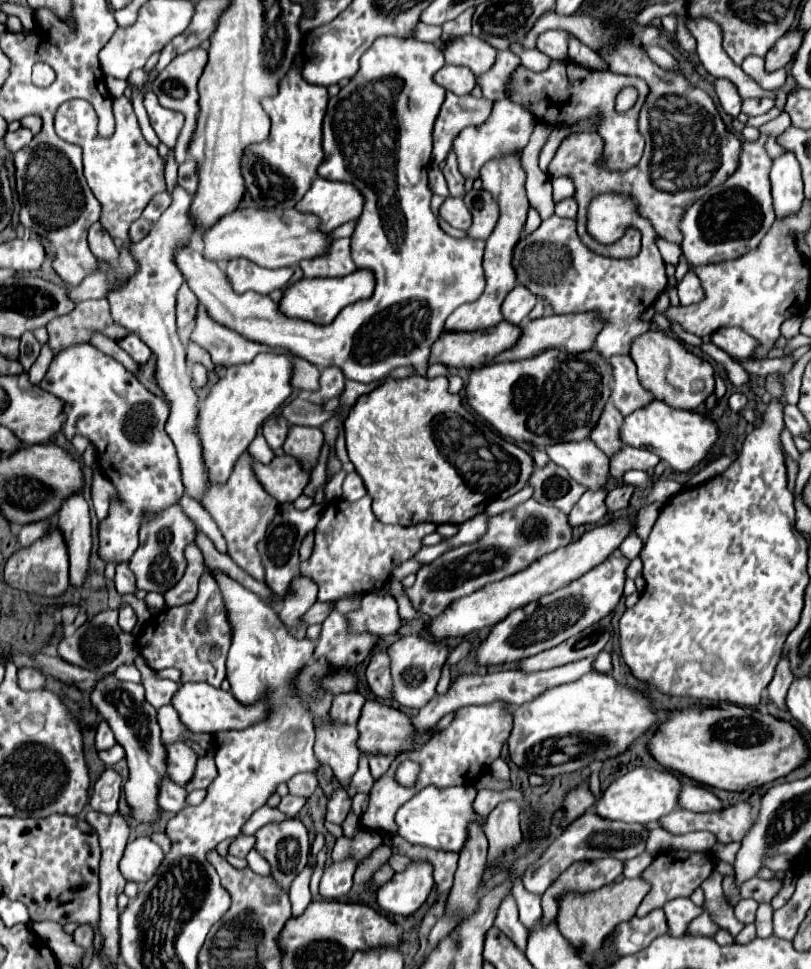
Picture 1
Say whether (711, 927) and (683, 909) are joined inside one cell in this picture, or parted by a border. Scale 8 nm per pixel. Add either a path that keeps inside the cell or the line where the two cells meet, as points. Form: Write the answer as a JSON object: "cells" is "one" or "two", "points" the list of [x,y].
{"cells":"two","points":[[686,934],[688,932],[688,927],[690,927],[692,923],[694,923],[696,919],[698,919],[704,911]]}

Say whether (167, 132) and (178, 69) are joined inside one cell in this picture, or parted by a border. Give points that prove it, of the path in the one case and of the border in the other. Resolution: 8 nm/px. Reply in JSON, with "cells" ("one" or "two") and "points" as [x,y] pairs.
{"cells":"two","points":[[150,91],[153,91],[157,95],[157,98],[159,99],[159,104],[161,104],[161,106],[181,112],[181,114],[185,117],[184,124]]}

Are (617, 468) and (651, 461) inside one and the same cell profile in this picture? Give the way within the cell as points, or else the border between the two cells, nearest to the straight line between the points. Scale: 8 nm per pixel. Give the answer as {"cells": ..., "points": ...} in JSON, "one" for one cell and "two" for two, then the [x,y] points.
{"cells":"one","points":[[631,460]]}

